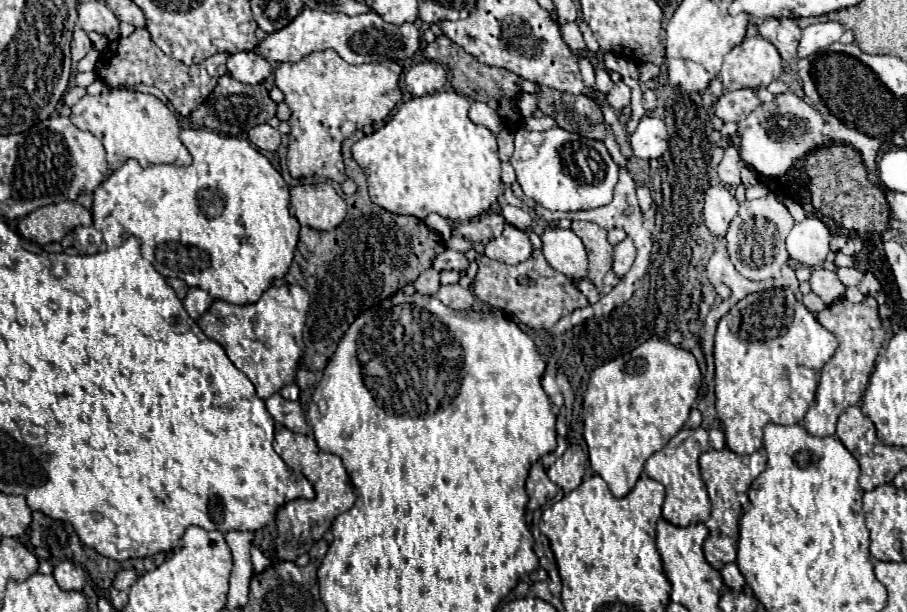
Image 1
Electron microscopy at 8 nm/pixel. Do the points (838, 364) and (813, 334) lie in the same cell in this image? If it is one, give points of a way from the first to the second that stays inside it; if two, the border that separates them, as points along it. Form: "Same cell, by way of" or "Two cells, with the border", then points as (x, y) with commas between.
Two cells, with the border (801, 424), (808, 408), (815, 400), (822, 368), (832, 358), (836, 353), (836, 348), (838, 348), (836, 337), (818, 322), (816, 315)

